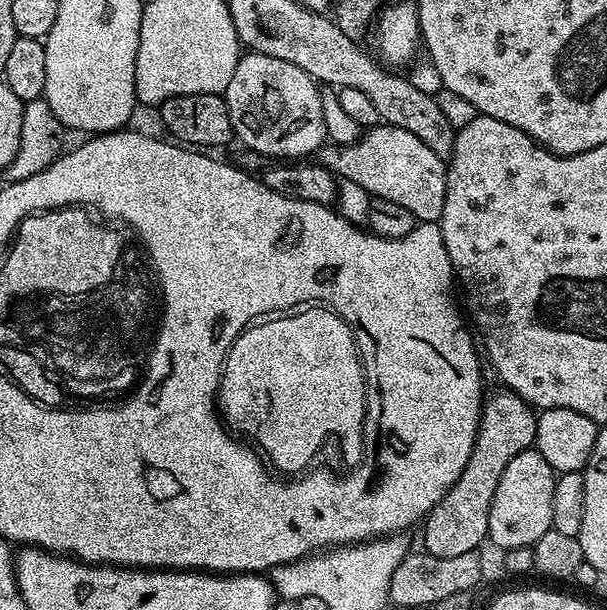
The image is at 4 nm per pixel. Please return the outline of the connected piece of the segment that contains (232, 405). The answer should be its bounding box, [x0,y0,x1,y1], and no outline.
[217,304,367,476]

